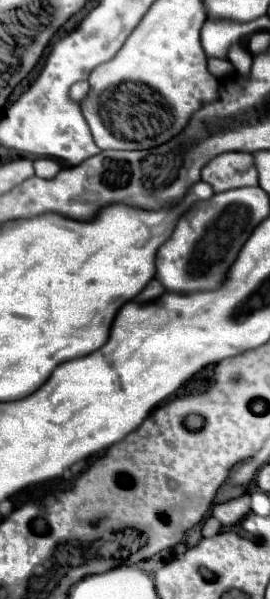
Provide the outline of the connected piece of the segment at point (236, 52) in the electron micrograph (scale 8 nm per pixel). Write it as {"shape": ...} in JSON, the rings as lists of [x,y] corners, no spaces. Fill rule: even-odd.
{"shape":[[[233,45],[233,47],[229,49],[227,59],[235,65],[235,71],[237,71],[239,75],[245,77],[247,73],[251,73],[251,59],[253,59],[253,55],[251,55],[243,45]]]}

